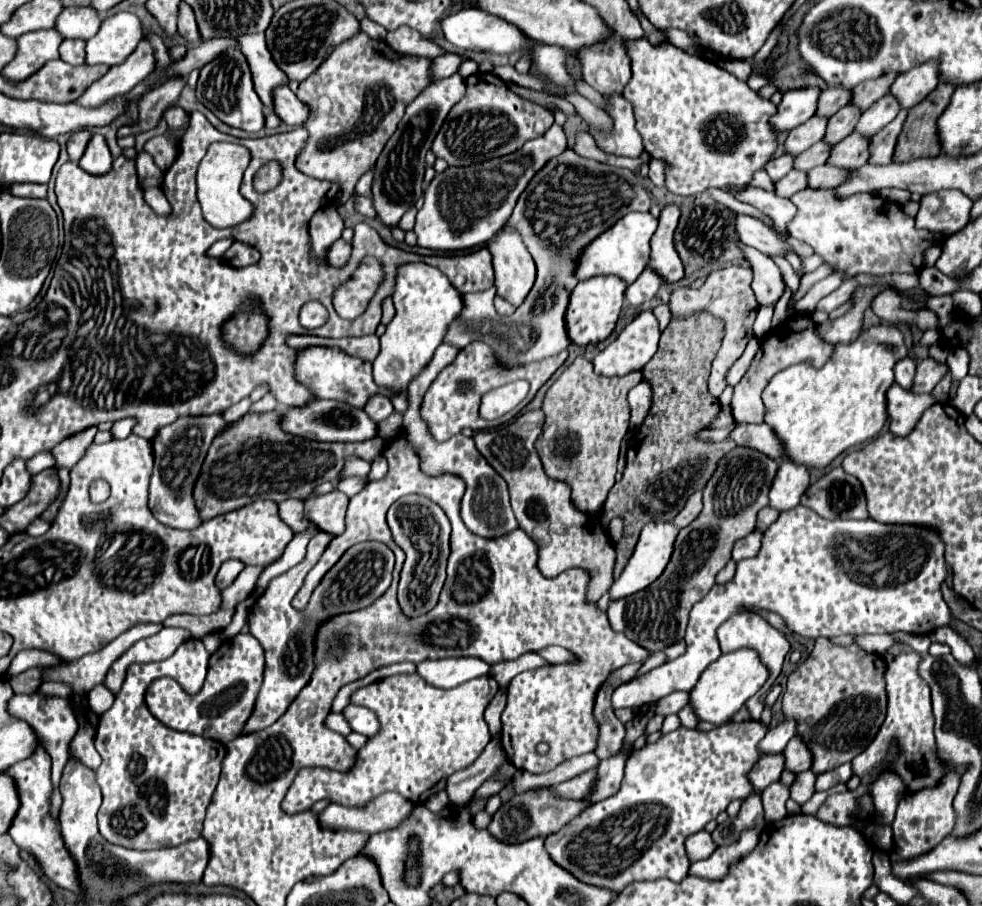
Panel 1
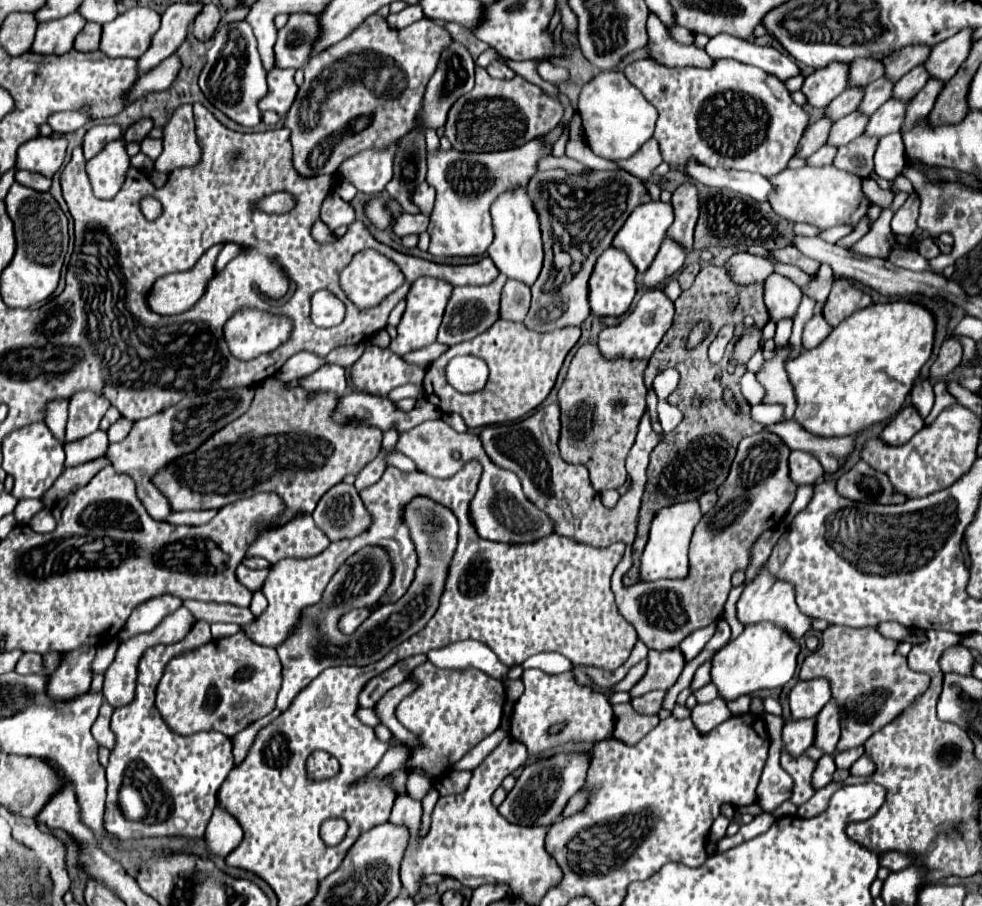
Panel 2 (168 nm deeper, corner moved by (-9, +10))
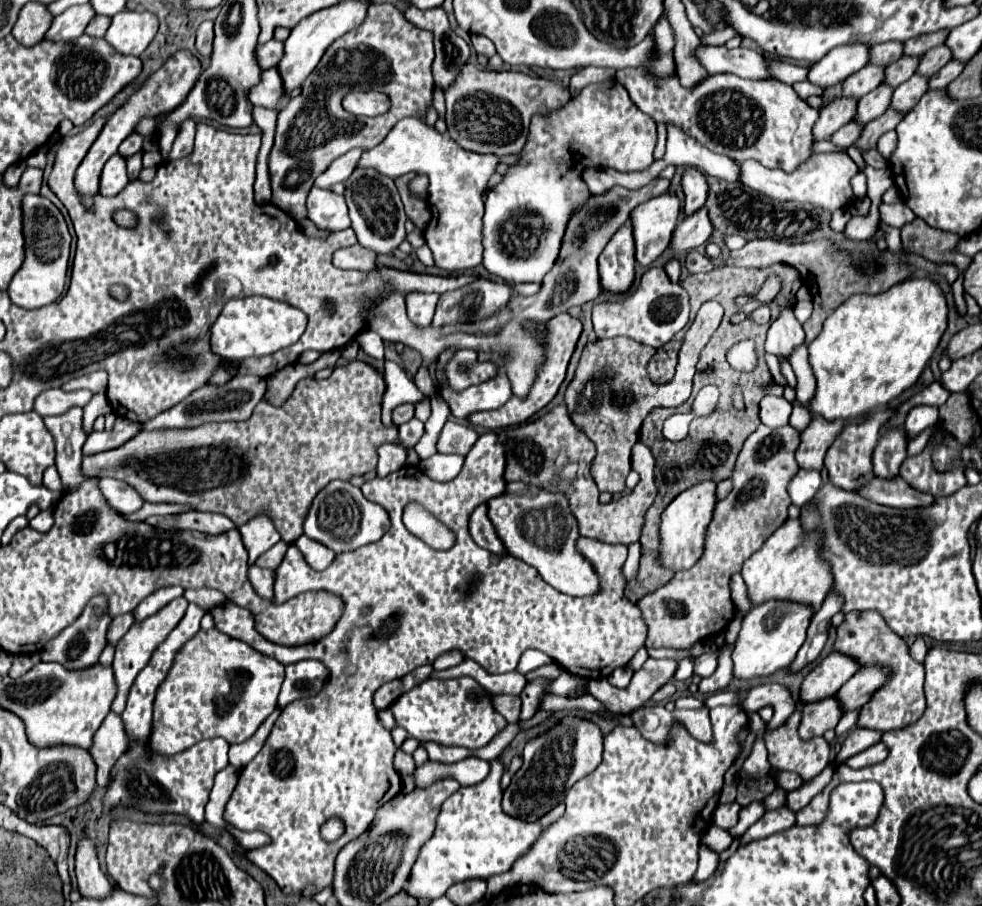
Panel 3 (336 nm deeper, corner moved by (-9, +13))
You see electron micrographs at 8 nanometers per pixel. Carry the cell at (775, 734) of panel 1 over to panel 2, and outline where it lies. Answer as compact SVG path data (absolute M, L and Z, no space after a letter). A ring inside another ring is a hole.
M827 678L799 680L791 690L793 718L813 718L831 700L831 686Z

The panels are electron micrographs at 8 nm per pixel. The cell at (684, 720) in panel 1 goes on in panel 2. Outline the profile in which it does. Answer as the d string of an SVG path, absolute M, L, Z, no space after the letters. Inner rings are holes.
M711 682L711 684L707 684L707 686L703 686L703 688L699 688L699 690L695 690L695 698L697 698L697 702L709 702L709 700L713 700L713 698L717 698L717 686Z

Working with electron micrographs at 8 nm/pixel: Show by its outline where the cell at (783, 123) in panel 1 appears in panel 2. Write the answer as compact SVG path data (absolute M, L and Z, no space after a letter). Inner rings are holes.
M831 62L829 66L809 74L801 90L811 106L825 108L833 98L837 98L837 94L845 90L847 74L849 74L849 64Z

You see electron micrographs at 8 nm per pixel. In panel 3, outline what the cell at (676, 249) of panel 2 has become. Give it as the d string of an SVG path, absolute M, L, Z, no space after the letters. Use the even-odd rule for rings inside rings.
M705 207L699 209L697 213L693 213L691 217L685 217L673 231L673 239L669 249L673 253L681 253L681 251L691 251L701 247L711 235L711 221L707 217Z

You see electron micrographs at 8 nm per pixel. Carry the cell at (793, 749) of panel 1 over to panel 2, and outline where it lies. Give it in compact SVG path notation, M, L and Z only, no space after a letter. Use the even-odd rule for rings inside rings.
M831 698L825 708L817 714L817 738L815 746L825 750L827 754L833 754L839 742L839 732L841 732L841 708L839 704Z

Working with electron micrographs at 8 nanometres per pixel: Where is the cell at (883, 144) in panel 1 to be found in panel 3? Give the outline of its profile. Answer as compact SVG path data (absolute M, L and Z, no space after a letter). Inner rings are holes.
M951 61L947 63L945 67L939 69L939 73L935 73L931 79L929 79L929 89L945 89L961 71L963 71L965 63L957 63L957 61Z

